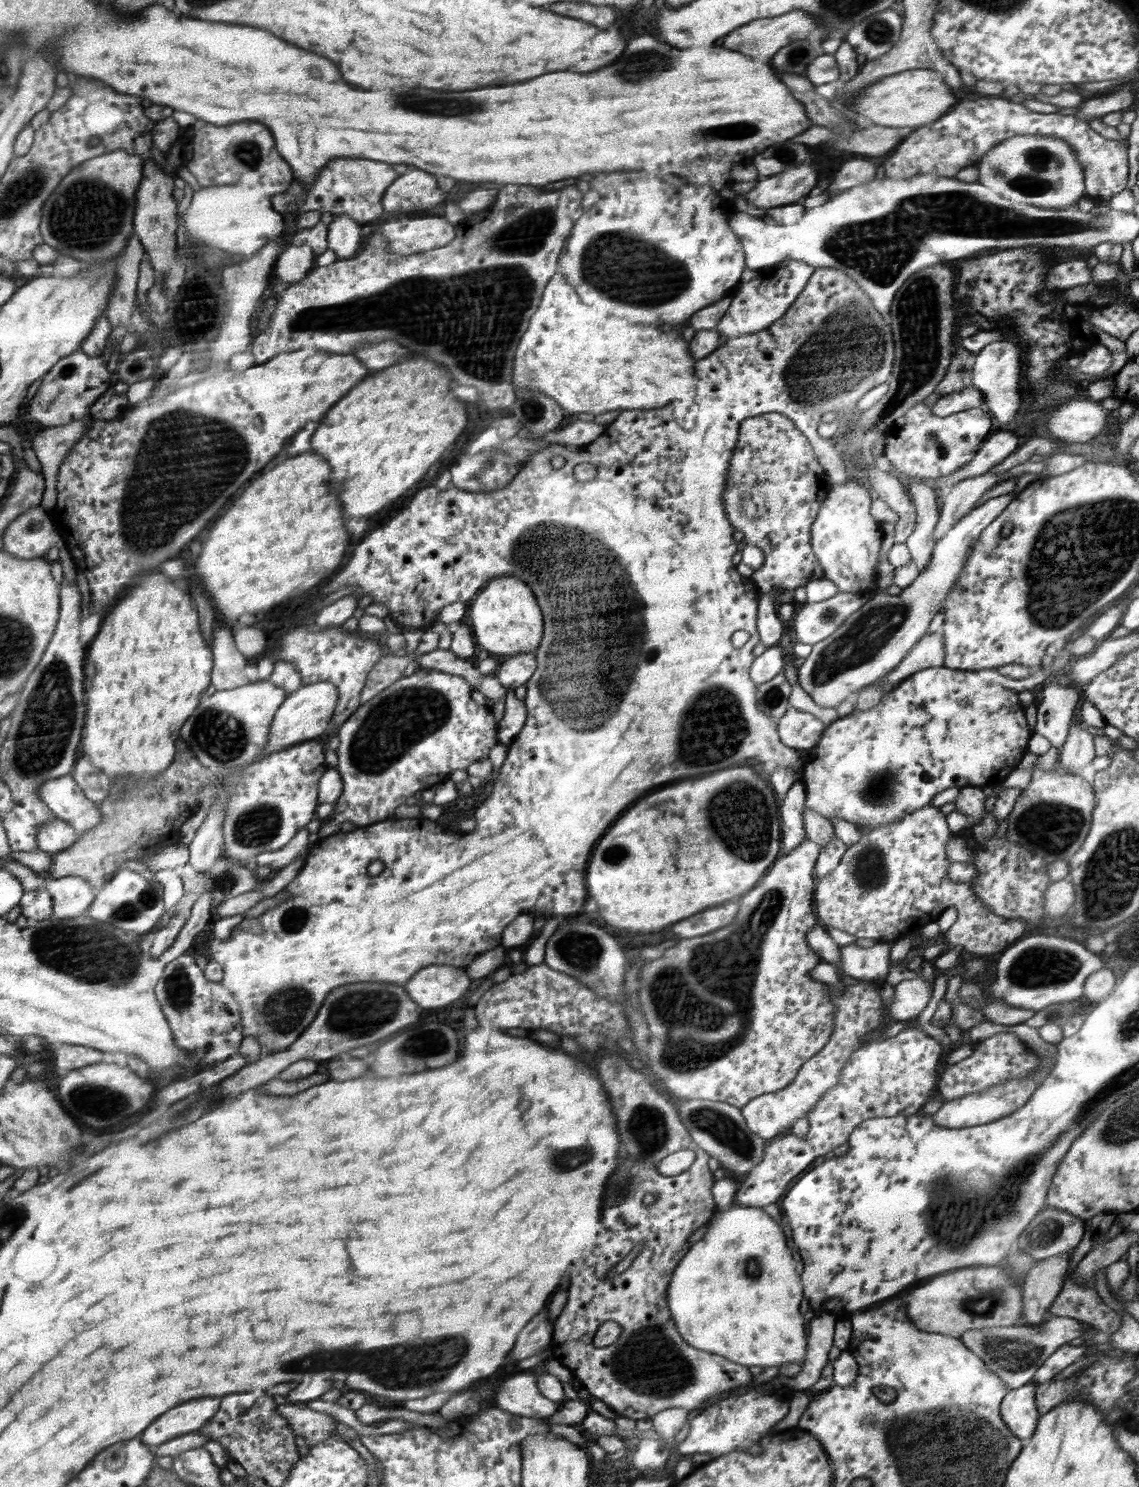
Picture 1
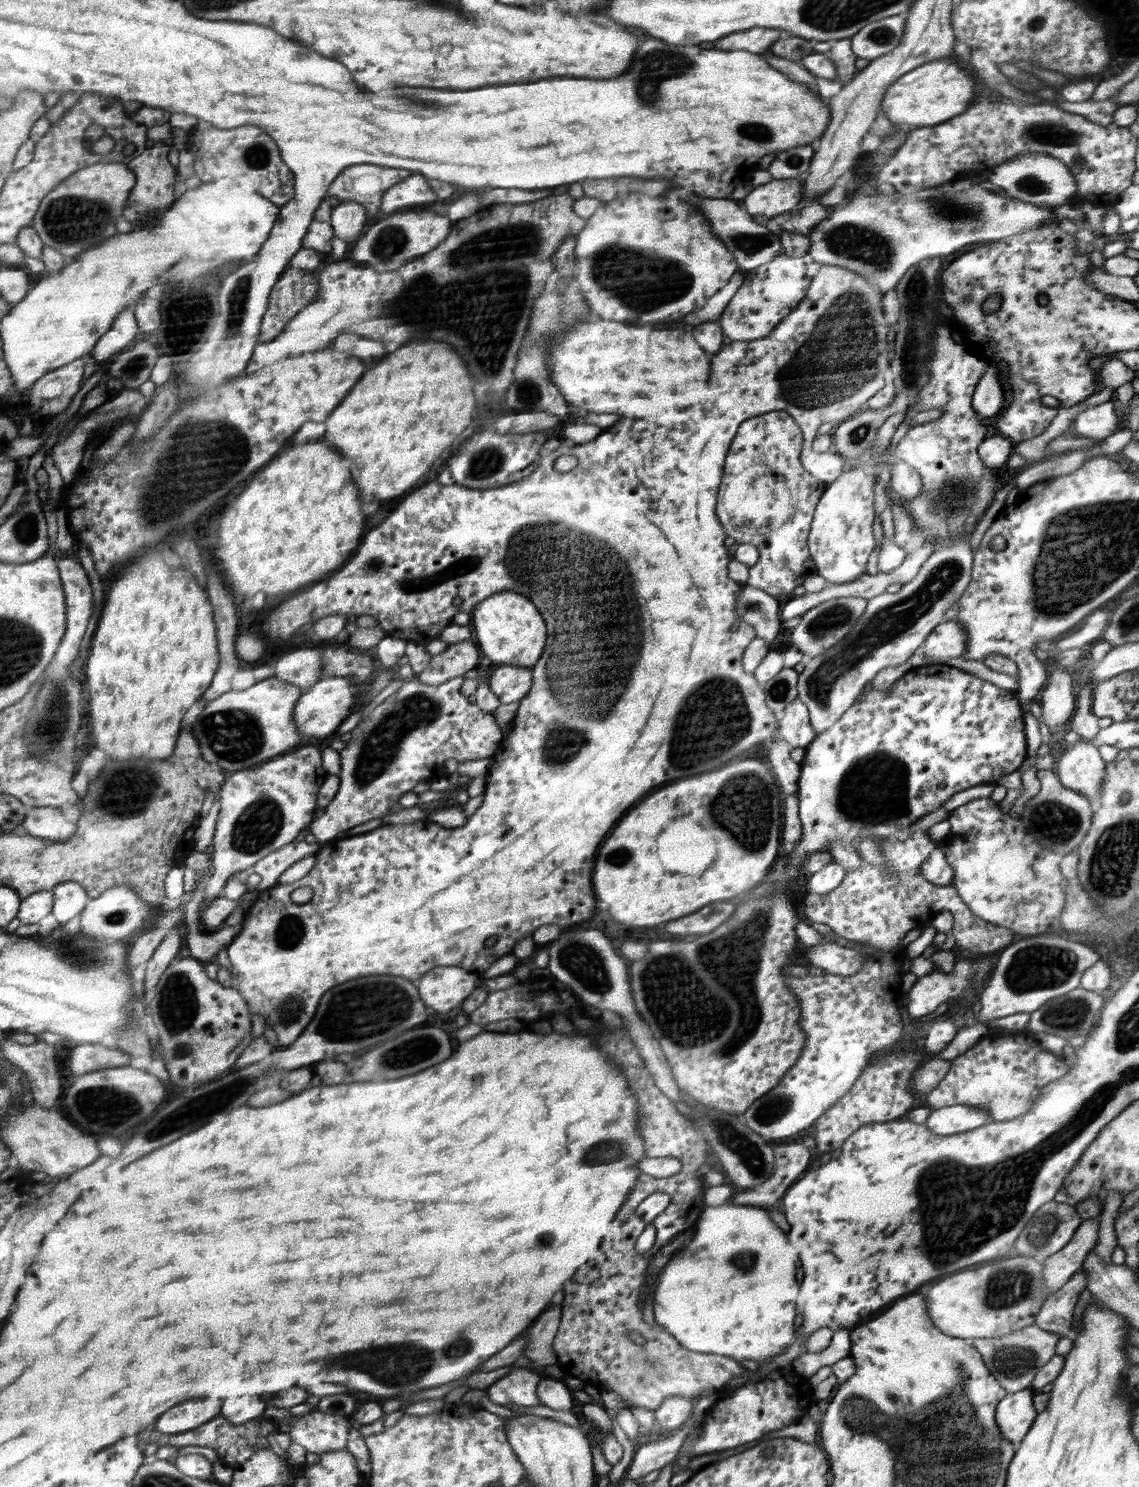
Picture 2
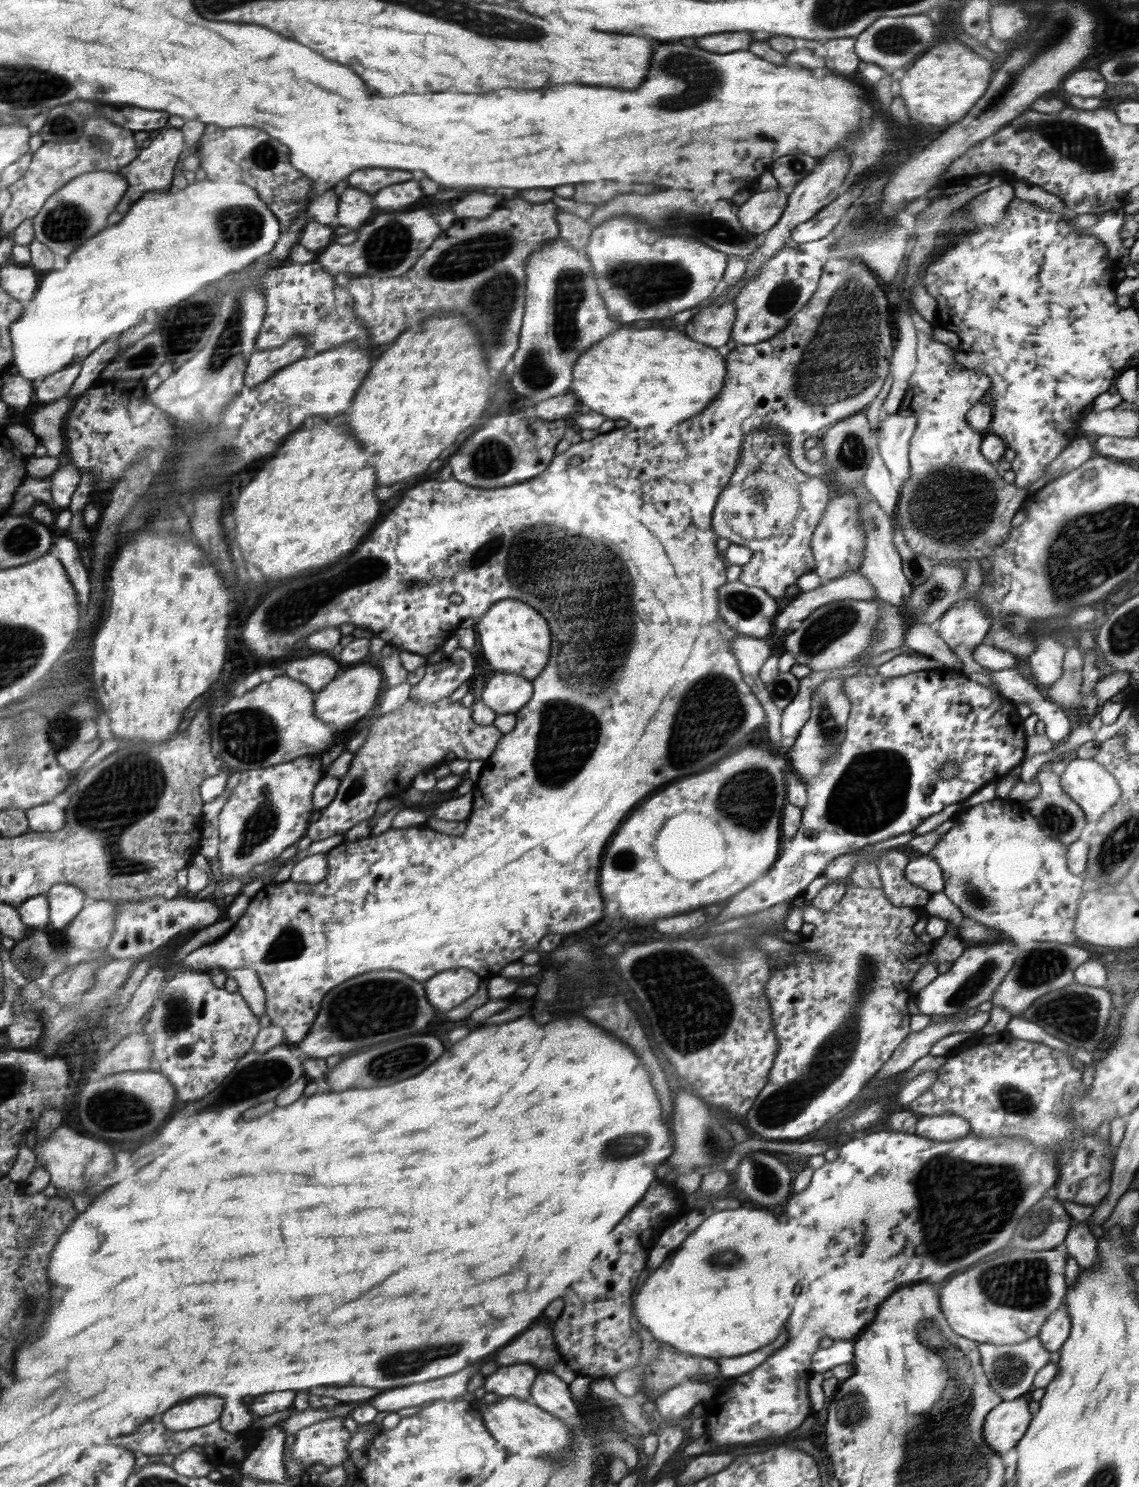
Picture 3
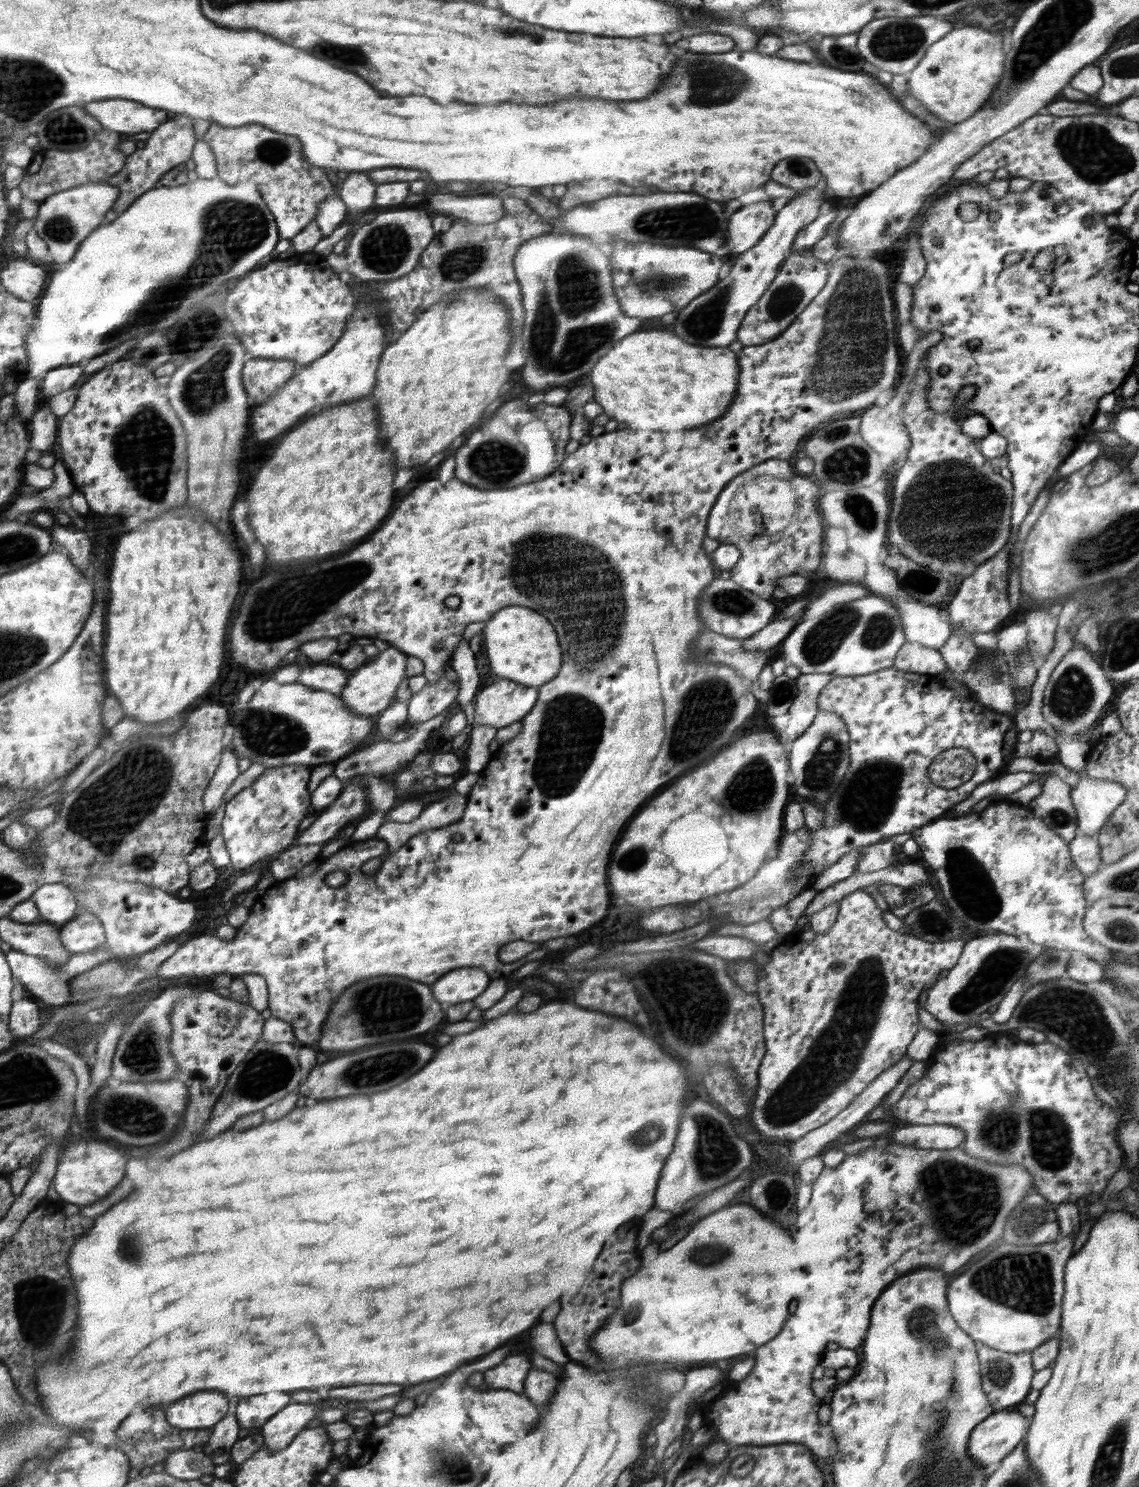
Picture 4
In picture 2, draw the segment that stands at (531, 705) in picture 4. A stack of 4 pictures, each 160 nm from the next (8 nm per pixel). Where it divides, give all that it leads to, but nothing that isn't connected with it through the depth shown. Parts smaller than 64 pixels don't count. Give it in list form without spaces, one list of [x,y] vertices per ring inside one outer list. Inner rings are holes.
[[[501,665],[492,673],[490,690],[502,705],[522,701],[533,684],[533,670],[525,666]]]

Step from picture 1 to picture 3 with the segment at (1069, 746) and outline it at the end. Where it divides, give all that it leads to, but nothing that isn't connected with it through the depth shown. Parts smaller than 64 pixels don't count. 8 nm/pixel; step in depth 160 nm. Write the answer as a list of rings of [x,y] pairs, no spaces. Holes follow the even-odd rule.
[[[1072,755],[1066,759],[1066,762],[1066,769],[1061,775],[1061,782],[1065,793],[1085,811],[1087,822],[1094,822],[1100,819],[1102,814],[1110,807],[1114,807],[1118,799],[1120,799],[1121,788],[1118,781],[1093,758],[1080,759]]]

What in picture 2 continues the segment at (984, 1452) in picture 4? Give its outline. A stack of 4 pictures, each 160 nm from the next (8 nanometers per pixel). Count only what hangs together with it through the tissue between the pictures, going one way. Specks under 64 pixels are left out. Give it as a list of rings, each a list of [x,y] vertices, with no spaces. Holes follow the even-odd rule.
[[[1032,1388],[1008,1394],[998,1404],[996,1419],[1001,1435],[1018,1450],[1021,1441],[1025,1438],[1037,1418]]]

